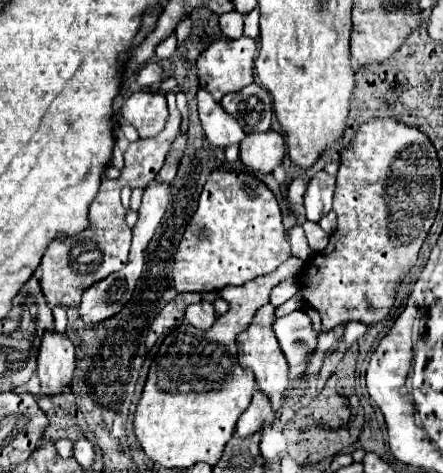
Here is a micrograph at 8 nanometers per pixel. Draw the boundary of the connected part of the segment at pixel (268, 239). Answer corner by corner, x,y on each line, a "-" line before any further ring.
216,169
208,175
198,209
174,255
172,281
178,293
218,293
226,285
244,285
274,271
288,257
290,243
276,195
254,175

